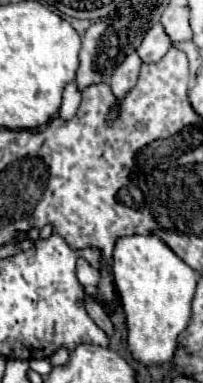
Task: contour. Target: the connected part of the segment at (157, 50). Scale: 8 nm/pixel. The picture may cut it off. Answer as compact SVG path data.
M155 24L155 28L151 28L147 32L143 44L137 48L137 54L143 60L143 64L153 64L153 62L159 62L171 46L173 46L171 40L167 40L167 36L163 36L163 28L159 28L159 24Z

